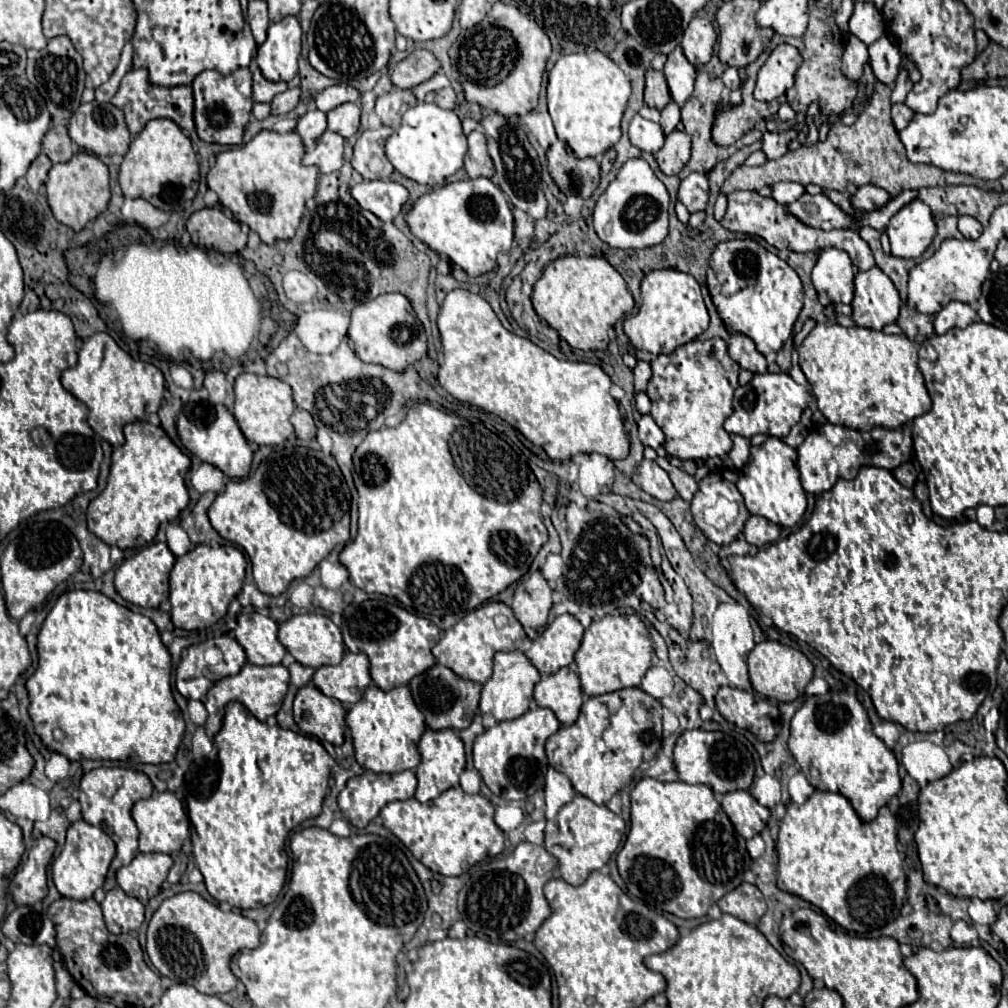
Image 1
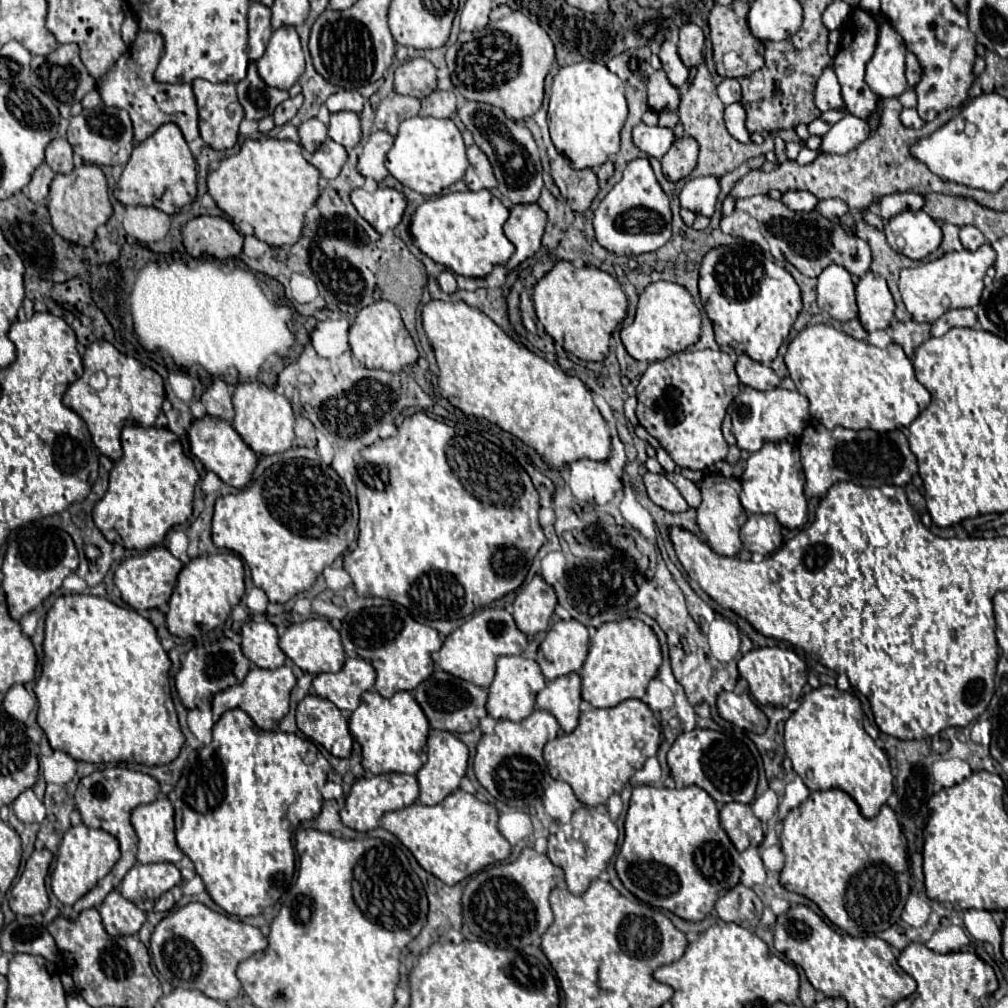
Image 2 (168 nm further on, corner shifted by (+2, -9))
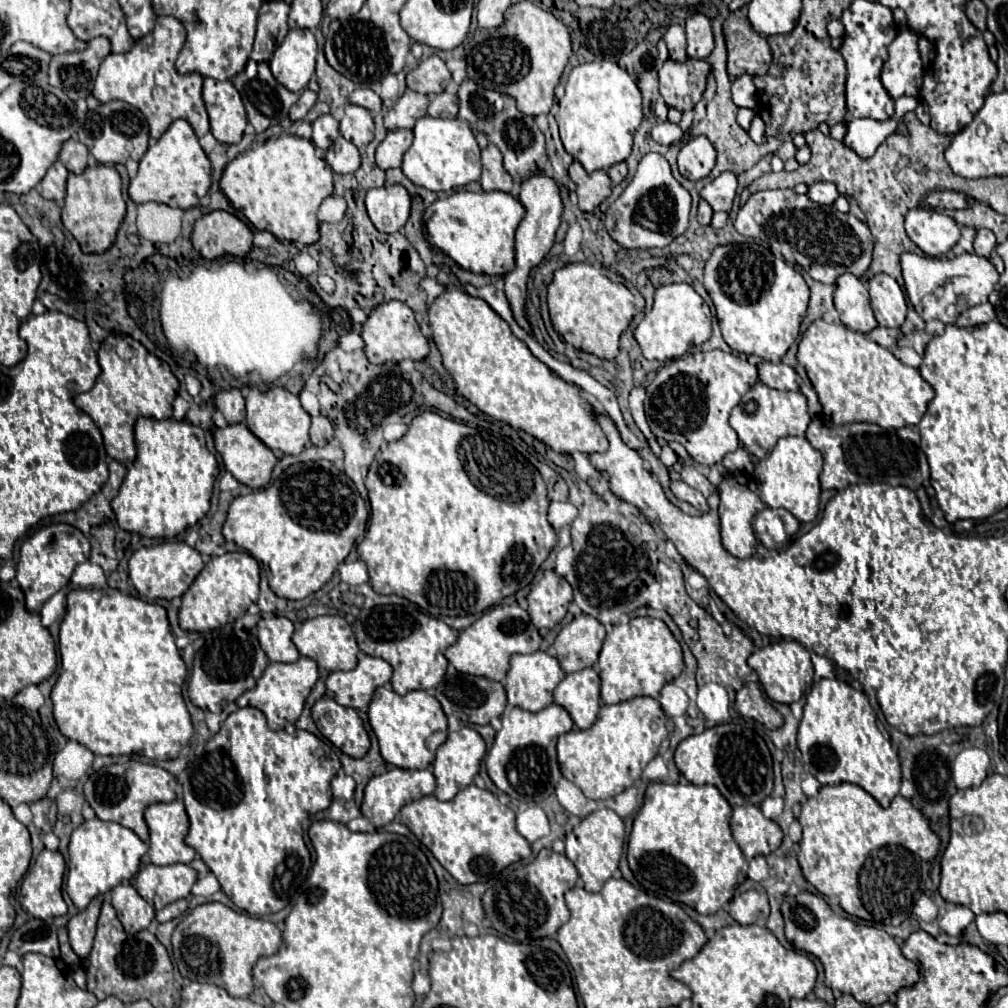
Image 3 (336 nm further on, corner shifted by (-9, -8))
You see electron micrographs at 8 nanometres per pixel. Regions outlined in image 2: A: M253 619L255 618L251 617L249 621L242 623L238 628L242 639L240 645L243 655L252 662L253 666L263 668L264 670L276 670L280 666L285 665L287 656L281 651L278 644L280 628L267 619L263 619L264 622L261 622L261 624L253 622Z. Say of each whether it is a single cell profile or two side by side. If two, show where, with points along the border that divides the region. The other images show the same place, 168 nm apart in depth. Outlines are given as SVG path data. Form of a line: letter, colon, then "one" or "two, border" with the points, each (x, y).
A: one

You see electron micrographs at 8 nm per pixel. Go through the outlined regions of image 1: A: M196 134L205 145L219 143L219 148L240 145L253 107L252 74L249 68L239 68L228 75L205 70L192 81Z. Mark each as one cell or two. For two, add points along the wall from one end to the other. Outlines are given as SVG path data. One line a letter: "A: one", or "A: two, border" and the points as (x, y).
A: one

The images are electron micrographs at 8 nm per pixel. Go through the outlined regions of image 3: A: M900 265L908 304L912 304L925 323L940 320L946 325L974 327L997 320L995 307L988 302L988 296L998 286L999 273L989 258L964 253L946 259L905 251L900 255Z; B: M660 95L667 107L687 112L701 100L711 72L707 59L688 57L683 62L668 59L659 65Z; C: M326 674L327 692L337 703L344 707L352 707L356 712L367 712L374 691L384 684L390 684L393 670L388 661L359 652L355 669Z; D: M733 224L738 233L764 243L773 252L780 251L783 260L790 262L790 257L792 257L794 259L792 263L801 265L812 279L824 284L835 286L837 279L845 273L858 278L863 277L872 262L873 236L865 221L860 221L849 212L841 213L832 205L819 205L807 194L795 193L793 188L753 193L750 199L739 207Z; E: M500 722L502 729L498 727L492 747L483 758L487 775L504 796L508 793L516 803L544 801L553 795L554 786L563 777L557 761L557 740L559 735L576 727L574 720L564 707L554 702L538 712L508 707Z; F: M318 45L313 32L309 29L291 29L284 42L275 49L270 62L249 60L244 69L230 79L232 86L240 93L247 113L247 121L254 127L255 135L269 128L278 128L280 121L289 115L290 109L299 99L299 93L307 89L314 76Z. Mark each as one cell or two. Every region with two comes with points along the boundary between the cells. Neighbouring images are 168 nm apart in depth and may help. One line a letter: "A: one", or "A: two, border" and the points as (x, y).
A: two, border (987, 302), (985, 301), (966, 308), (957, 317), (955, 324)
B: one
C: one
D: one
E: one
F: two, border (268, 63), (272, 75), (285, 88), (298, 94)

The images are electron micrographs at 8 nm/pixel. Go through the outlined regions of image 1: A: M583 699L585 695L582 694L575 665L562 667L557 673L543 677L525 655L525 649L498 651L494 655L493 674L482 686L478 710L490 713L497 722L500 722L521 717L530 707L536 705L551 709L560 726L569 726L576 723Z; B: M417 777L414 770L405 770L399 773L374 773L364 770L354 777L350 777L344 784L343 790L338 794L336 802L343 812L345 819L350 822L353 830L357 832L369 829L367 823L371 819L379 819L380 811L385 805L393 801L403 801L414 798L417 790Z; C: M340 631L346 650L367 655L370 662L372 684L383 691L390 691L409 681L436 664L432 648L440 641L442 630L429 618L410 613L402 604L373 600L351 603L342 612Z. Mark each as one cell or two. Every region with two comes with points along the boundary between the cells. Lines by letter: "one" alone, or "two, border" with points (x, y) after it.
A: two, border (542, 676), (533, 688), (532, 702), (534, 704)
B: one
C: one

